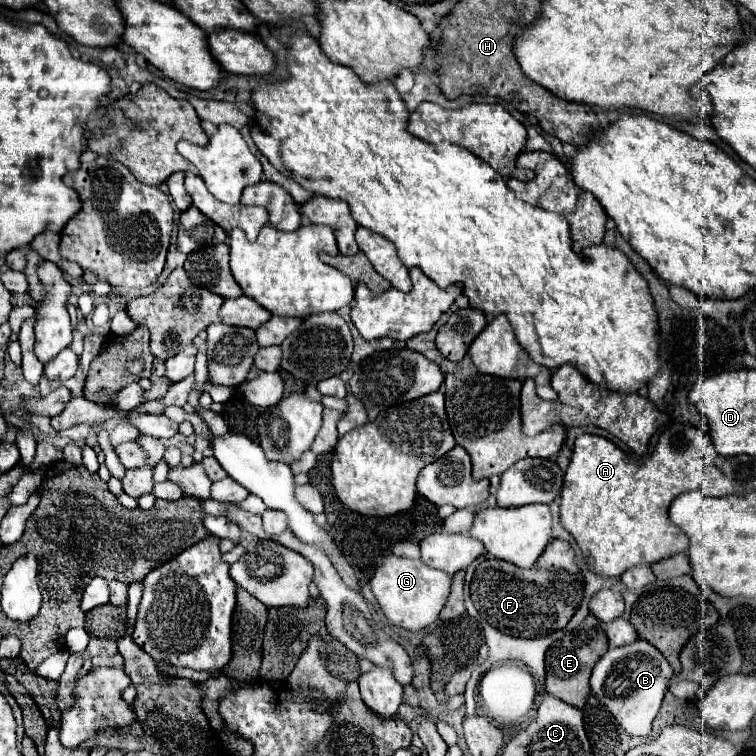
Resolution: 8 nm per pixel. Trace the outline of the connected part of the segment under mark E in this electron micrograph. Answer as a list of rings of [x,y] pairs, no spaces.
[[[589,614],[575,632],[565,634],[557,644],[551,646],[551,652],[547,652],[545,690],[575,708],[583,708],[591,692],[589,688],[591,670],[605,652],[607,652],[607,636],[603,632],[603,626],[593,614]]]

